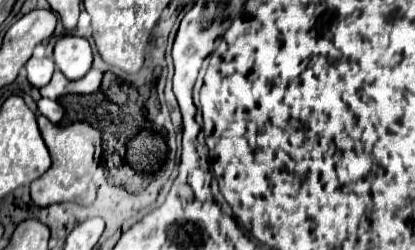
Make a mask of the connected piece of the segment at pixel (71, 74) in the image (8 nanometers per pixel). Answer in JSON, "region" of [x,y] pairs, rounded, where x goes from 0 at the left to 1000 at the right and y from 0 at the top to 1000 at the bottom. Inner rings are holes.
{"region":[[[152,140],[133,172],[133,260],[137,276],[166,316],[195,316],[224,252],[224,204],[210,156],[186,148],[186,140]]]}

